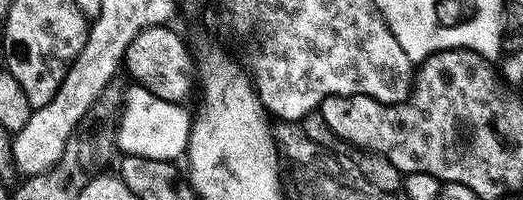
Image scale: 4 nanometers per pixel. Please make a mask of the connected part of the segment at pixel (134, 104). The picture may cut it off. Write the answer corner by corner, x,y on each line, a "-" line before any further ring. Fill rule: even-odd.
132,86
124,93
120,118
116,121
116,147
124,156
141,156
147,160
176,162
187,153
192,116
184,104
166,102
150,90

